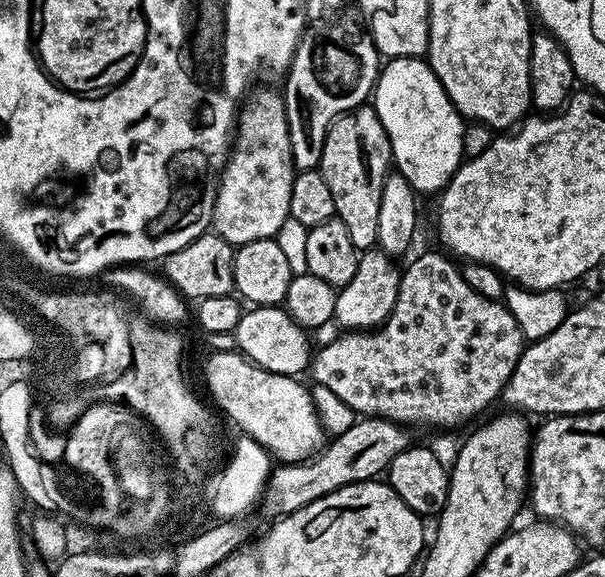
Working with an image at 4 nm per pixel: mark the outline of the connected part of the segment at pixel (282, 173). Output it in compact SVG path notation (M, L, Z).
M256 91L240 110L235 140L217 186L211 222L214 232L236 247L278 236L289 216L289 196L296 170L291 159L290 129L280 92Z

